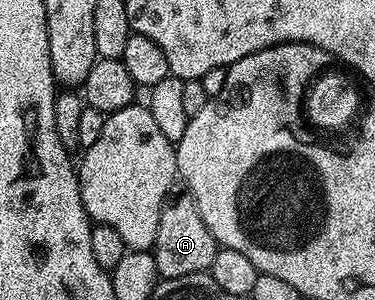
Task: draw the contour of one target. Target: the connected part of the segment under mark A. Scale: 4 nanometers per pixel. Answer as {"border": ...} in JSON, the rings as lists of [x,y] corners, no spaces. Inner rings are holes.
{"border":[[[188,190],[182,196],[170,195],[159,214],[159,230],[155,230],[155,242],[152,254],[155,258],[157,274],[161,280],[183,278],[187,274],[208,272],[211,262],[215,262],[215,254],[219,245],[217,239],[207,230],[207,222],[199,214],[199,206],[195,206],[195,198]]]}

